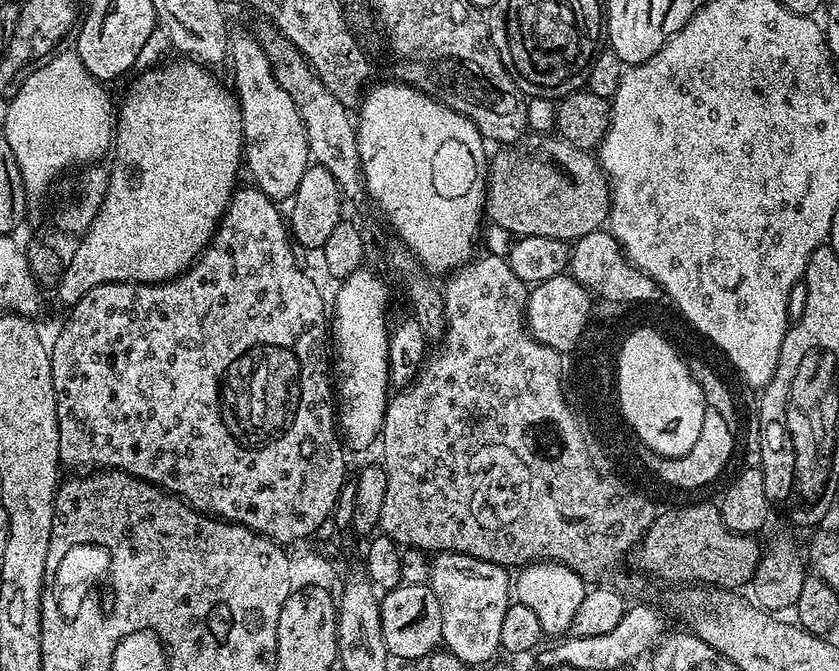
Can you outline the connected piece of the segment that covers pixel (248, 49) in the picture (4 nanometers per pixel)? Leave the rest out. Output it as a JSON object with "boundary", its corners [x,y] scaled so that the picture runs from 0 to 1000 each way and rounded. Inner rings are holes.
{"boundary":[[[281,43],[273,52],[273,97],[277,95],[277,128],[288,164],[290,200],[292,215],[292,246],[303,265],[302,273],[323,298],[330,301],[344,300],[353,289],[360,261],[369,249],[367,207],[364,185],[354,159],[346,148],[346,140],[336,131],[327,116],[324,95],[315,77],[313,64],[296,49]]]}

